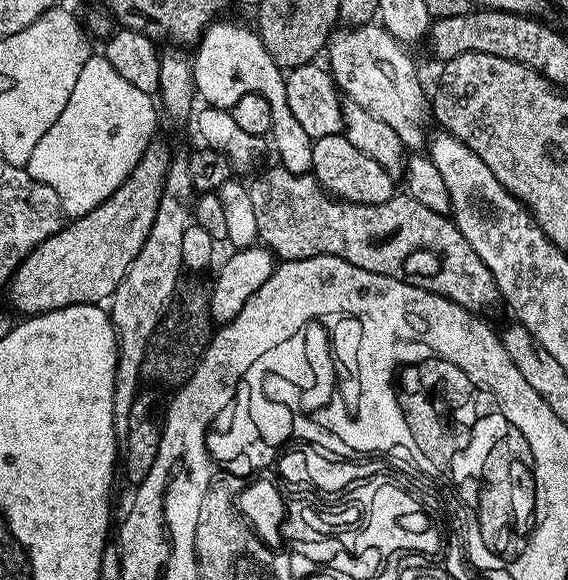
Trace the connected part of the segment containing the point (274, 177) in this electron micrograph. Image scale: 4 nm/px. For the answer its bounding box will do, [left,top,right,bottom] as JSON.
[247,167,501,315]

